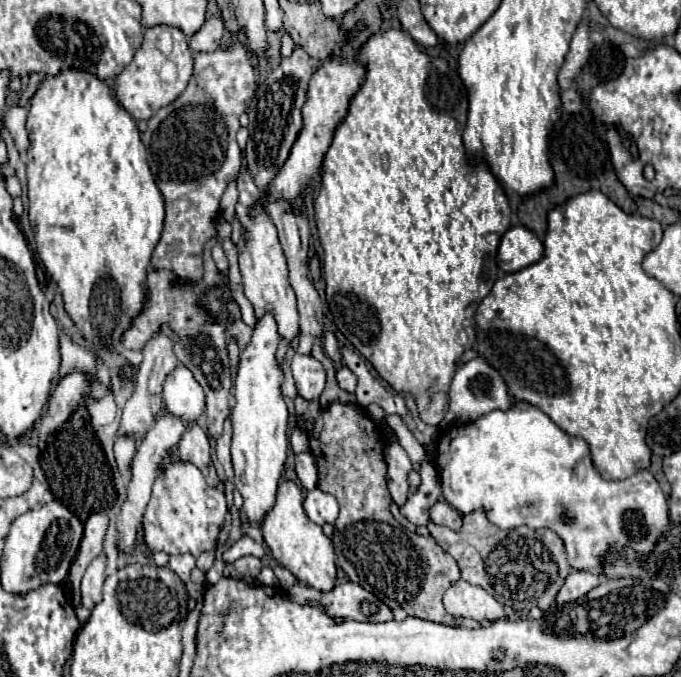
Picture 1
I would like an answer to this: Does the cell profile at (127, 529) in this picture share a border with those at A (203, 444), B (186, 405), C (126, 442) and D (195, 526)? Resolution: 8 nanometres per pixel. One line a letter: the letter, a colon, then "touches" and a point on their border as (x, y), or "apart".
A: touches (173, 449)
B: touches (177, 416)
C: touches (133, 457)
D: touches (146, 506)

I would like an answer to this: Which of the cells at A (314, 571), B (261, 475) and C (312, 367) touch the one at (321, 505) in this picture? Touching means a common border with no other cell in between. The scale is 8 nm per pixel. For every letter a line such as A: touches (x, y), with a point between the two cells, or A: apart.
A: touches (306, 514)
B: apart
C: apart

